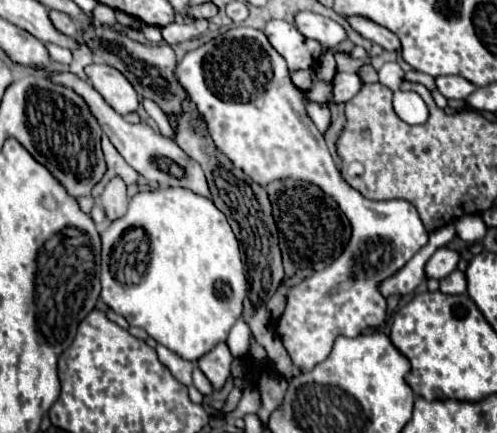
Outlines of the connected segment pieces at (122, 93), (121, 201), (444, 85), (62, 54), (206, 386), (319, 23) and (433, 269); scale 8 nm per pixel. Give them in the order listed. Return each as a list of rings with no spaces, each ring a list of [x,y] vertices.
[[[91,63],[85,67],[85,75],[117,113],[125,115],[137,109],[139,95],[135,93],[133,85],[117,69],[103,63]]]
[[[113,177],[107,187],[103,189],[101,197],[99,197],[99,203],[103,205],[107,217],[113,221],[117,217],[123,217],[125,215],[125,209],[127,209],[127,203],[129,203],[129,197],[127,197],[127,185],[121,177]]]
[[[457,75],[437,77],[435,83],[437,83],[439,93],[445,95],[447,99],[465,99],[469,93],[473,93],[473,89],[477,89],[475,85],[469,85],[469,81],[465,81],[463,77],[457,77]]]
[[[47,43],[45,47],[47,47],[49,55],[51,55],[51,61],[61,63],[61,65],[69,65],[71,63],[71,51],[69,49],[59,47],[59,45],[53,45],[53,43]]]
[[[195,365],[193,367],[193,385],[203,393],[203,395],[211,395],[211,391],[213,391],[213,385],[209,383],[209,379],[203,375],[203,371]]]
[[[301,11],[295,15],[295,27],[307,37],[315,39],[325,47],[337,47],[341,41],[345,41],[345,29],[335,23],[329,17],[323,17],[319,13]]]
[[[447,247],[437,249],[433,253],[433,257],[425,265],[427,279],[443,279],[443,277],[447,277],[457,267],[457,261],[459,261],[459,253],[457,251],[451,251]]]

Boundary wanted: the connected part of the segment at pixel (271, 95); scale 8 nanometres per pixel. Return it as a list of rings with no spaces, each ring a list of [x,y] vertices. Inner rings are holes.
[[[235,27],[227,33],[211,39],[195,51],[189,51],[183,61],[175,69],[177,81],[187,91],[189,99],[197,109],[197,119],[205,121],[207,135],[215,143],[215,149],[221,151],[233,167],[241,169],[247,177],[257,185],[267,185],[275,179],[297,179],[317,185],[325,195],[329,195],[339,209],[345,213],[351,225],[351,239],[345,245],[343,253],[325,269],[315,271],[299,285],[289,289],[285,311],[275,321],[275,333],[279,335],[285,351],[289,353],[293,365],[299,373],[311,371],[317,363],[325,361],[331,353],[335,337],[357,337],[363,329],[373,329],[385,323],[387,301],[381,295],[381,281],[393,277],[403,265],[423,247],[427,245],[427,231],[417,215],[417,209],[409,201],[371,201],[365,199],[359,191],[355,191],[335,167],[331,153],[325,145],[323,135],[315,129],[315,125],[305,117],[305,103],[301,101],[301,91],[291,83],[285,59],[269,45],[263,31],[253,27]],[[227,95],[253,95],[249,101],[227,99]]]

